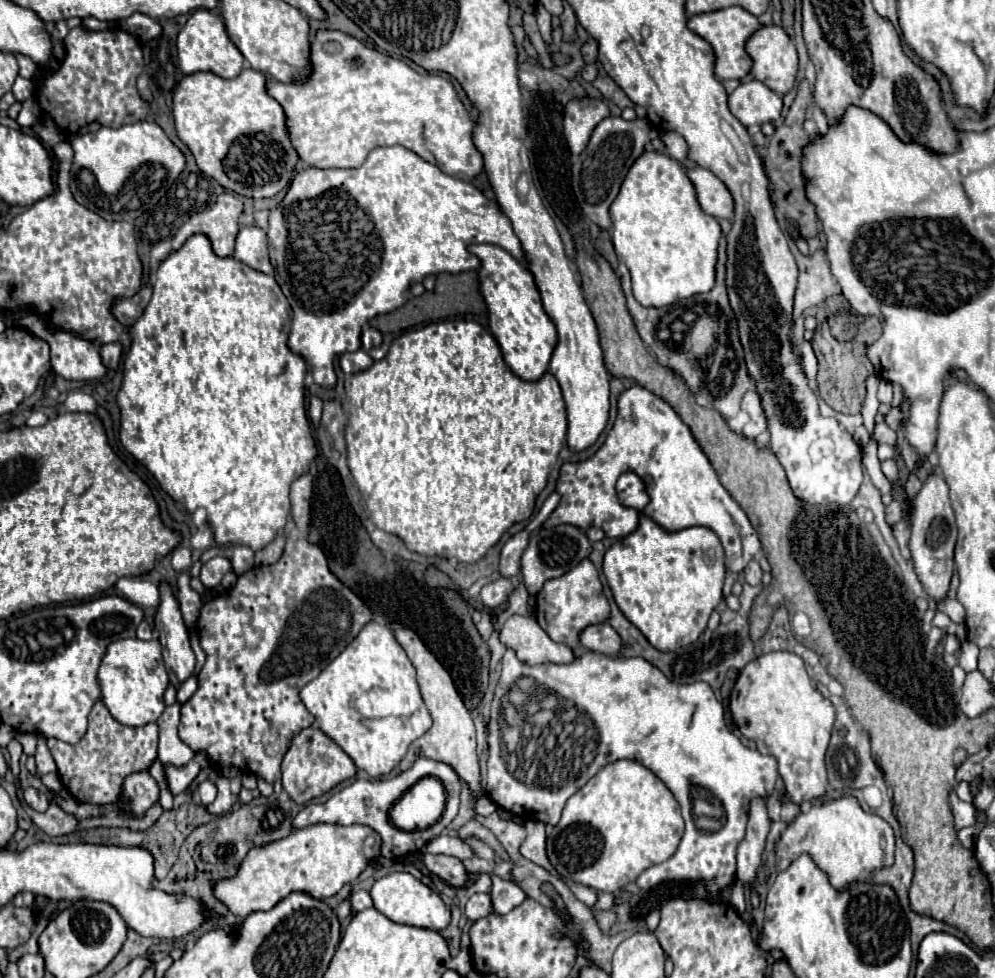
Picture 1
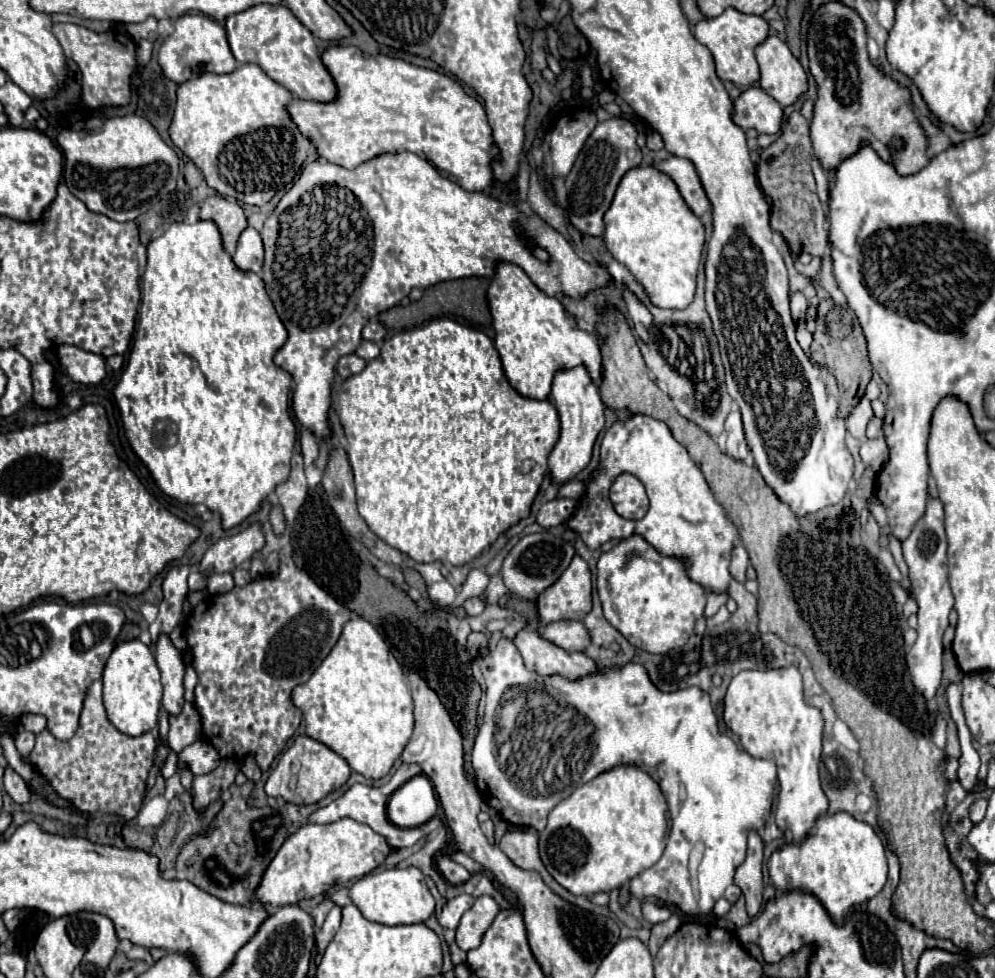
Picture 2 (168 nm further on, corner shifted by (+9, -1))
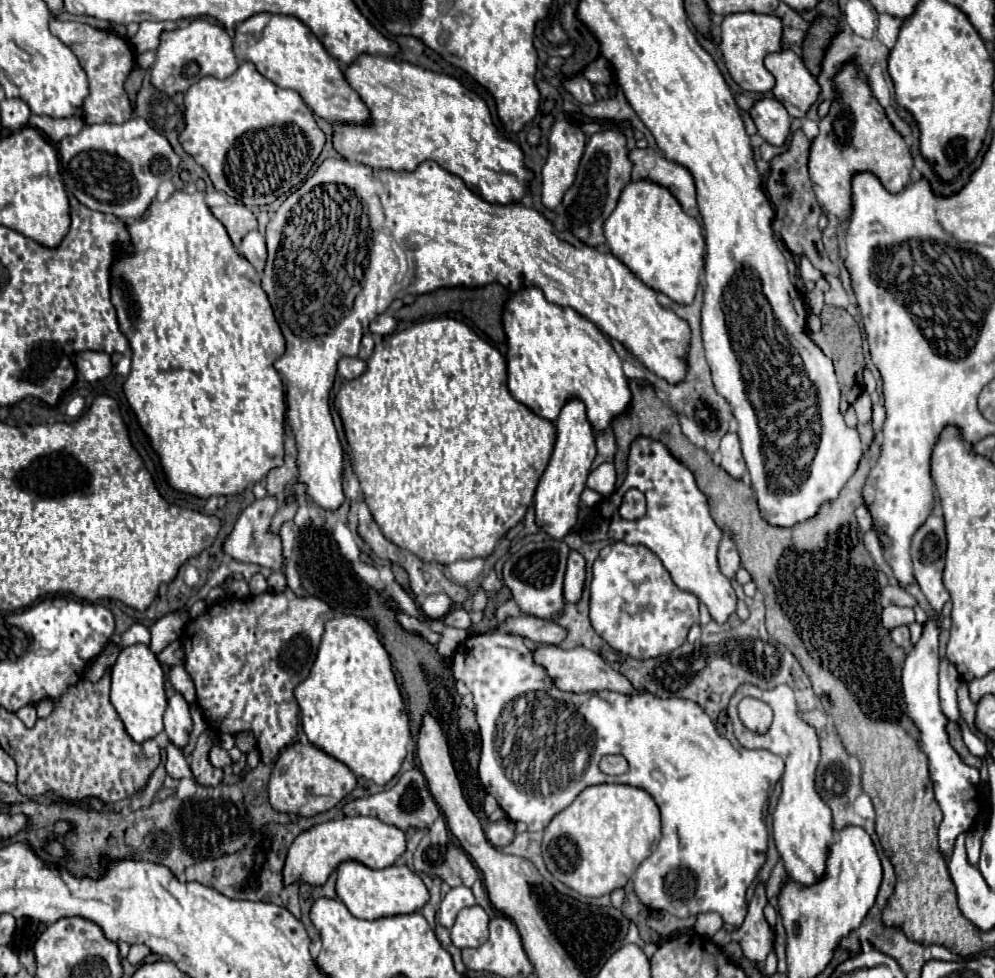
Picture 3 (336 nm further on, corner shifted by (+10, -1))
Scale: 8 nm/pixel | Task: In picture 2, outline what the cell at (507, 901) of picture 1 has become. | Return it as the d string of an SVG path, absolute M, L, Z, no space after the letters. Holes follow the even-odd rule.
M487 895L477 897L473 907L461 917L461 923L457 927L457 945L463 951L481 945L481 937L485 935L485 929L489 929L497 913L499 913L499 905L495 903L495 899Z

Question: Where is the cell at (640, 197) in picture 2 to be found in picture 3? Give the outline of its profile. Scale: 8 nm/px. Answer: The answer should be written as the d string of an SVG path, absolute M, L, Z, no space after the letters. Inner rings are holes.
M638 179L638 181L628 183L624 187L624 191L620 193L616 209L604 221L604 235L606 235L606 245L610 247L612 255L616 259L624 261L624 265L628 265L628 269L644 285L668 295L678 305L692 303L696 289L698 289L698 283L700 283L700 271L704 267L704 247L706 245L704 245L700 223L682 211L680 203L666 187L662 187L654 181L648 181L648 179Z

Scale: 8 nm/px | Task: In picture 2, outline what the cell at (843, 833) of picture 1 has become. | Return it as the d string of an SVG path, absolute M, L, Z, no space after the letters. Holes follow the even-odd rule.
M835 813L835 815L821 815L817 819L815 831L799 845L787 843L781 851L773 853L769 859L769 875L779 893L789 891L807 891L819 899L833 921L841 921L855 905L861 905L875 897L885 881L887 881L887 857L881 839L873 831L871 825L853 819L849 813Z

